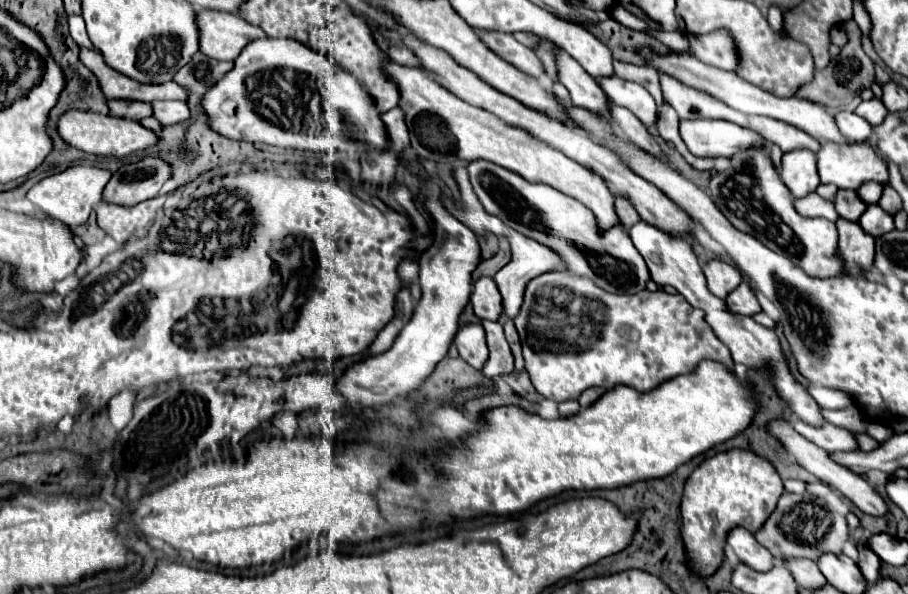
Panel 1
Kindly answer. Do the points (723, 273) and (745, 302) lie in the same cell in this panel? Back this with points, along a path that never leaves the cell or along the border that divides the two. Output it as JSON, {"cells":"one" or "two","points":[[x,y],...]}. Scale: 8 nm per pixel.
{"cells":"two","points":[[726,300],[729,297],[729,294],[732,294],[733,290],[736,290],[737,286],[739,286],[739,284],[741,284],[742,281],[744,281]]}

